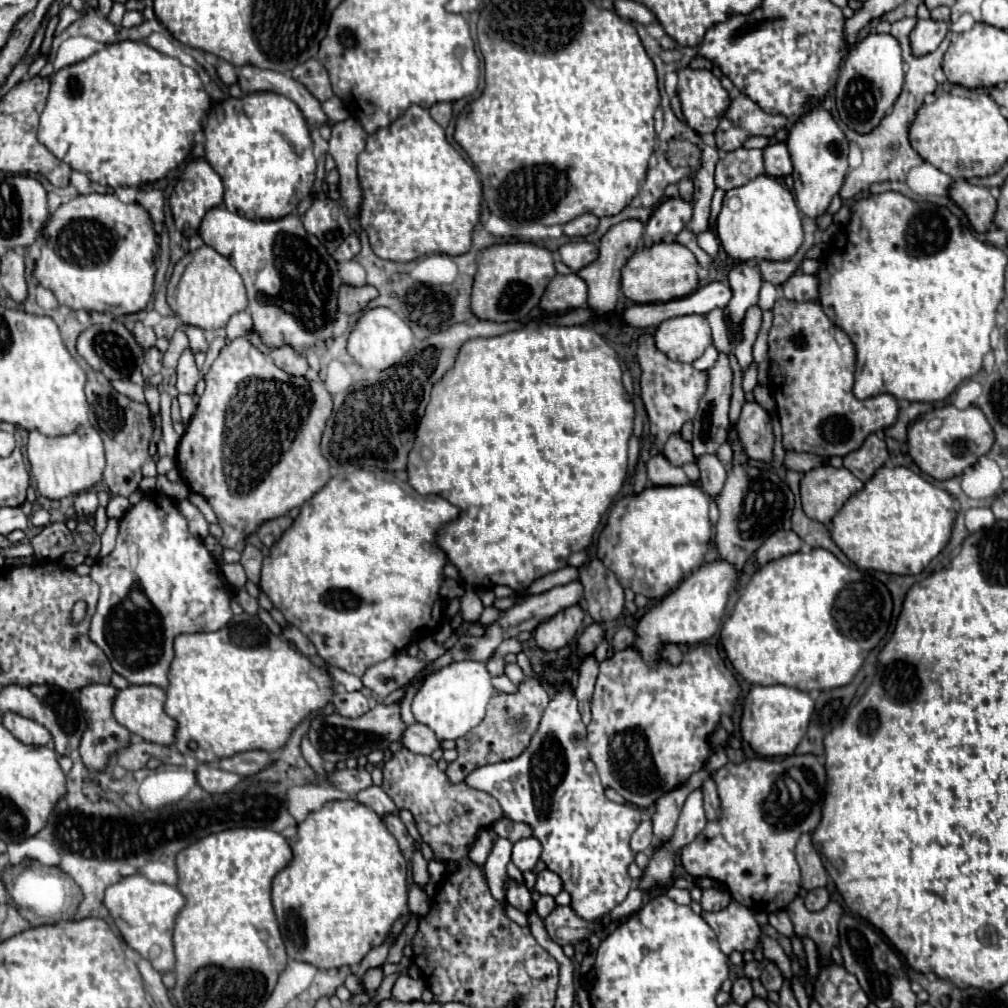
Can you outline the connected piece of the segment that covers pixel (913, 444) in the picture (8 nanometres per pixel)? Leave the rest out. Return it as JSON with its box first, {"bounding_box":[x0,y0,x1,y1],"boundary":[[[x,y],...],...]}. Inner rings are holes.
{"bounding_box":[908,404,994,480],"boundary":[[[948,404],[938,408],[922,418],[918,418],[908,428],[908,454],[914,458],[918,468],[936,480],[948,480],[952,476],[960,476],[966,466],[972,466],[980,456],[988,454],[994,444],[994,430],[988,424],[982,410],[976,406],[968,406],[966,410],[958,410],[956,406]],[[930,418],[940,418],[942,428],[938,432],[930,432],[926,422]]]}

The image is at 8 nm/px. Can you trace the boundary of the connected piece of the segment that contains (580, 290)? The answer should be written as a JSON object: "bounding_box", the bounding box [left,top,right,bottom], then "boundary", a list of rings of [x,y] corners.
{"bounding_box":[540,274,588,312],"boundary":[[[556,274],[540,300],[544,312],[568,312],[584,306],[588,298],[588,286],[578,274]]]}

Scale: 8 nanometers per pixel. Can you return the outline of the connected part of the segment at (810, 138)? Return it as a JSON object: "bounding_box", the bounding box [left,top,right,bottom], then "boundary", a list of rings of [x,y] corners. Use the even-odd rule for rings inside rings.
{"bounding_box":[786,102,848,220],"boundary":[[[812,102],[810,114],[802,116],[788,132],[786,146],[792,156],[794,164],[794,192],[796,204],[804,216],[818,220],[822,214],[828,212],[832,198],[840,192],[848,170],[848,142],[844,140],[842,130],[834,122],[832,114],[822,108],[820,102]]]}

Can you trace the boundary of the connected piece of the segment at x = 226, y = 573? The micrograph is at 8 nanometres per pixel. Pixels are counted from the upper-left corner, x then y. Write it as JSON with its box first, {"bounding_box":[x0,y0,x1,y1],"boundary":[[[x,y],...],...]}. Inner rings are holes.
{"bounding_box":[220,564,246,588],"boundary":[[[222,564],[220,574],[222,574],[224,582],[230,584],[230,586],[244,588],[244,584],[246,584],[246,572],[240,564]]]}

